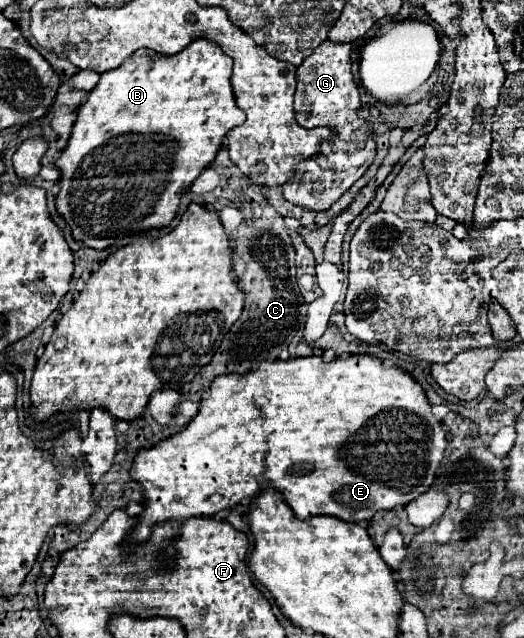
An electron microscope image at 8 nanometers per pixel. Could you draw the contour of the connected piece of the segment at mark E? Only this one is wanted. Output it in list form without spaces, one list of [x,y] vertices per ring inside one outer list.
[[[351,355],[349,359],[337,357],[329,363],[325,363],[321,357],[297,357],[297,359],[289,359],[289,361],[279,361],[279,359],[277,361],[263,361],[257,371],[251,371],[245,375],[229,373],[229,375],[215,377],[211,387],[207,389],[205,397],[201,399],[199,413],[189,421],[189,425],[185,429],[159,441],[157,445],[153,445],[149,449],[137,451],[137,457],[133,461],[133,467],[131,467],[131,477],[143,487],[143,493],[145,493],[143,495],[143,511],[141,511],[141,515],[137,515],[135,527],[125,535],[121,549],[125,549],[125,553],[133,553],[135,547],[145,545],[153,533],[153,527],[159,523],[165,523],[165,521],[181,523],[189,517],[211,517],[223,509],[229,509],[229,505],[253,501],[257,497],[257,493],[261,493],[265,487],[281,491],[281,495],[285,497],[285,501],[289,503],[289,507],[295,511],[295,515],[299,519],[309,519],[313,515],[333,515],[337,519],[353,521],[353,523],[369,521],[379,509],[389,511],[389,509],[395,509],[399,505],[407,505],[415,497],[423,495],[437,475],[437,467],[443,461],[445,449],[447,449],[447,437],[445,437],[443,425],[433,417],[431,403],[427,401],[423,387],[409,373],[403,373],[399,367],[385,369],[381,365],[381,359],[371,357],[371,355]]]

